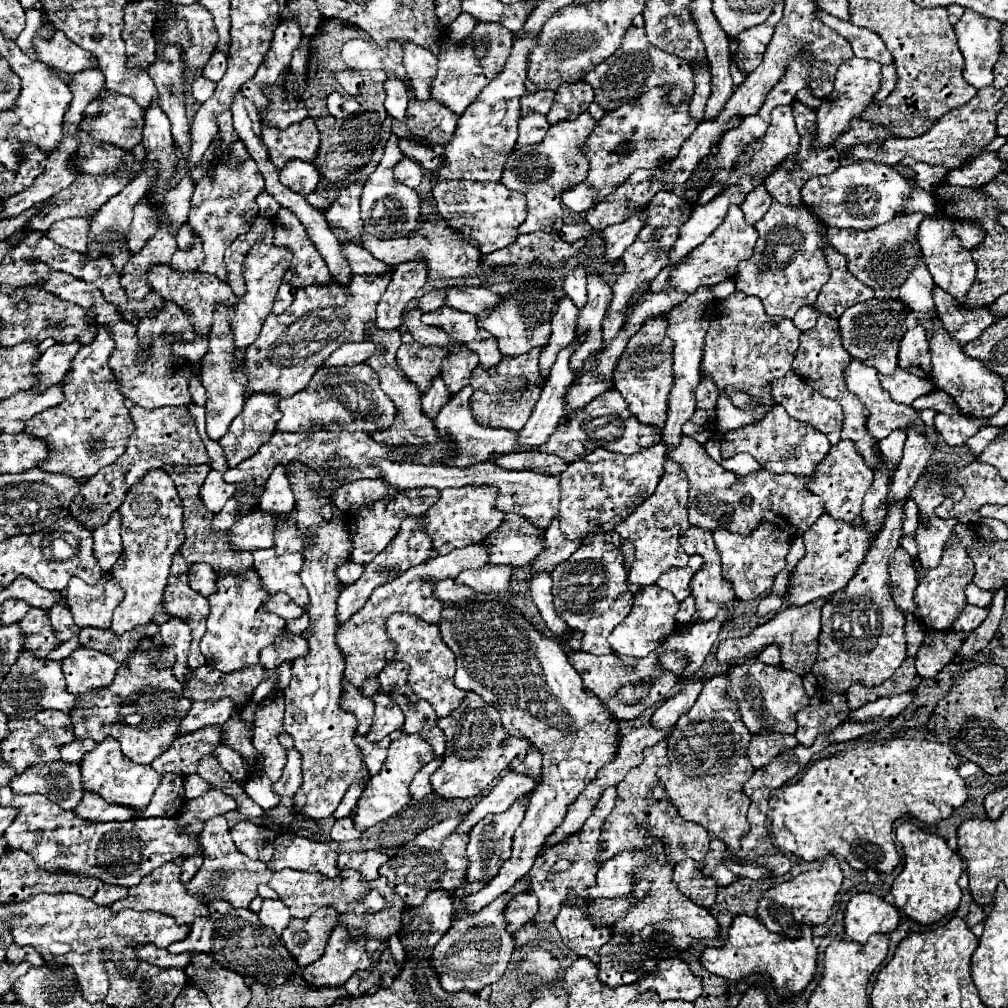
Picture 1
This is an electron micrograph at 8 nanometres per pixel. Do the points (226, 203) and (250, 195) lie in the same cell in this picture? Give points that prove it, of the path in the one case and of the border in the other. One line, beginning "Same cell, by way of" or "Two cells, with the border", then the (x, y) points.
Same cell, by way of (238, 208)

